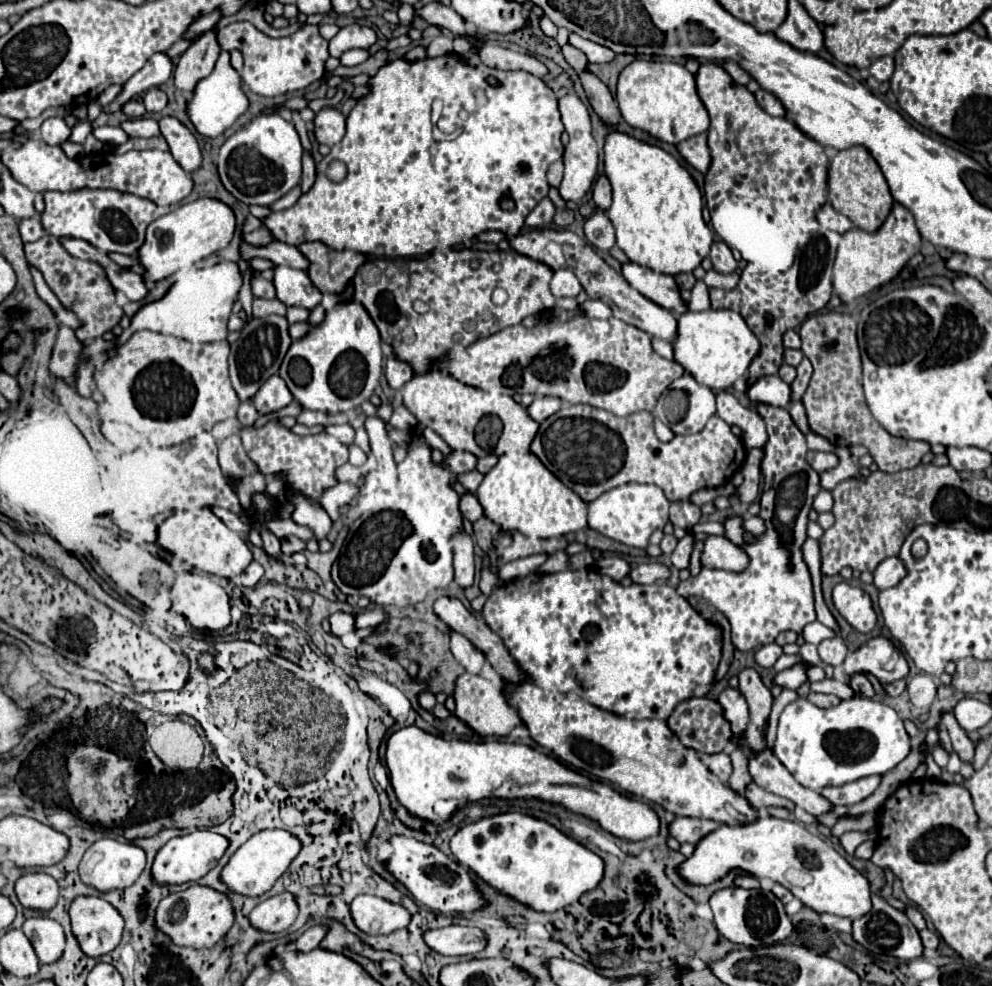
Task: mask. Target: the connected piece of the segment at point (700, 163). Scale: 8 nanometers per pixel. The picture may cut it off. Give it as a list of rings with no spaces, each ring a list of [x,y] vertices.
[[[697,134],[697,136],[691,136],[691,138],[683,140],[683,142],[679,142],[677,150],[685,158],[685,162],[691,164],[701,174],[705,174],[709,170],[709,166],[711,166],[711,152],[709,152],[705,134]]]

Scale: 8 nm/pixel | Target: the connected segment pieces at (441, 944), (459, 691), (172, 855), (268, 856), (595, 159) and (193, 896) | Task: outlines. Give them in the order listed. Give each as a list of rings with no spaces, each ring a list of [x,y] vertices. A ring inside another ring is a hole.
[[[445,926],[427,930],[423,934],[425,944],[443,956],[465,956],[485,948],[487,940],[479,928],[471,926]]]
[[[467,672],[461,674],[461,676],[457,676],[455,690],[453,690],[453,698],[455,698],[455,704],[457,704],[455,716],[461,722],[465,722],[481,738],[502,738],[509,736],[509,732],[515,726],[521,724],[519,714],[515,712],[515,708],[511,708],[511,704],[505,698],[505,694],[501,690],[497,690],[485,678],[477,678],[477,676],[471,676]]]
[[[195,830],[191,834],[185,834],[185,836],[179,836],[179,838],[171,838],[157,852],[157,856],[153,860],[153,866],[151,866],[151,876],[153,876],[153,880],[157,884],[169,884],[169,886],[195,882],[195,880],[203,878],[211,868],[215,868],[215,864],[223,856],[227,844],[229,844],[227,838],[223,838],[221,834],[215,834],[211,830]]]
[[[263,830],[253,834],[223,866],[221,880],[231,892],[243,896],[261,896],[271,890],[275,880],[287,870],[291,860],[299,854],[301,842],[287,830]]]
[[[569,92],[565,98],[559,100],[559,110],[563,116],[563,124],[565,130],[569,134],[569,144],[565,146],[565,154],[563,154],[563,164],[565,164],[565,176],[563,182],[559,186],[559,194],[563,196],[563,200],[571,200],[571,202],[579,202],[589,188],[595,182],[597,176],[597,166],[599,166],[599,148],[597,142],[593,138],[593,130],[591,130],[591,118],[589,118],[589,110],[587,106],[579,100],[577,94]]]
[[[189,886],[183,892],[169,894],[155,910],[155,926],[175,944],[189,948],[213,948],[233,926],[235,914],[229,898],[207,886]]]

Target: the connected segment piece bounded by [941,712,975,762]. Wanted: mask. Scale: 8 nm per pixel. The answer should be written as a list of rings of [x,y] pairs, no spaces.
[[[951,712],[943,714],[941,718],[941,726],[947,728],[949,736],[951,736],[951,742],[953,742],[953,750],[959,754],[961,762],[973,762],[973,754],[975,754],[975,744],[967,738],[965,730],[959,728],[955,716]]]

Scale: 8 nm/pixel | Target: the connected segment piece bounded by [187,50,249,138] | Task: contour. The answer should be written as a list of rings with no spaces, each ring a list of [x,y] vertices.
[[[225,50],[219,54],[213,72],[207,78],[199,80],[199,84],[195,86],[191,96],[195,96],[195,100],[187,100],[187,116],[189,116],[191,124],[195,126],[195,130],[207,138],[217,138],[219,134],[223,134],[249,108],[249,100],[245,96],[245,92],[241,90],[241,76],[231,66],[229,52],[225,52]]]

